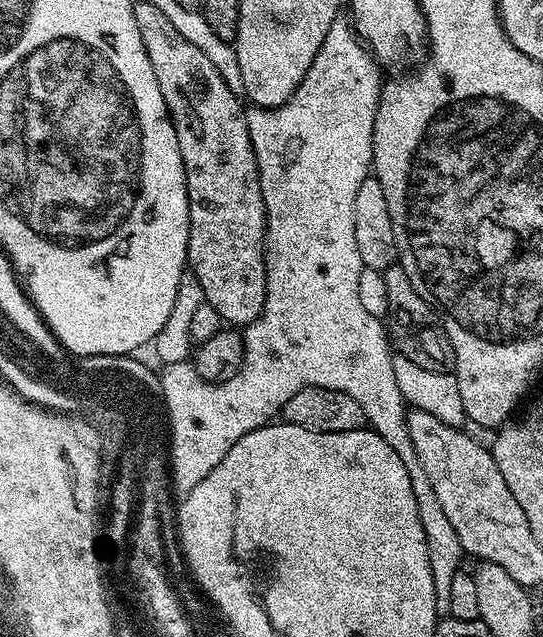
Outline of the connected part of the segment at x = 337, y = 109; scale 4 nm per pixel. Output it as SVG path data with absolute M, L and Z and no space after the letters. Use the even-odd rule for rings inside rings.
M340 18L329 26L329 34L325 34L325 42L321 42L321 50L313 58L313 66L301 78L301 86L297 86L294 94L287 99L284 104L276 108L256 108L248 107L245 111L245 122L249 126L249 142L253 142L253 154L257 162L259 171L259 181L261 182L261 198L265 202L265 218L267 219L267 230L263 233L263 265L267 271L267 289L265 290L265 302L261 314L252 324L246 325L242 329L243 337L243 361L241 370L233 374L220 384L206 384L200 376L195 375L194 363L169 364L162 369L159 381L163 387L163 400L167 403L167 419L169 424L177 428L177 478L175 484L178 489L193 490L201 478L209 478L213 466L233 450L233 446L245 434L253 430L263 428L266 424L272 423L282 413L285 402L297 394L297 390L305 390L309 386L318 388L328 388L329 390L341 390L349 394L349 398L354 398L356 402L361 402L361 410L367 412L367 424L378 436L385 438L393 450L397 450L397 458L405 462L405 470L409 473L409 478L413 482L413 498L417 498L417 514L421 514L421 526L425 530L425 542L429 546L429 566L433 570L433 590L435 591L435 614L439 618L450 617L449 594L452 583L457 579L455 572L455 552L457 553L457 541L453 525L445 515L445 510L441 510L441 502L437 502L437 493L429 483L429 477L425 474L425 466L421 466L421 458L417 458L417 449L413 446L413 438L409 438L409 426L407 425L407 413L409 405L404 400L401 390L397 390L397 377L393 374L393 345L387 335L384 321L380 317L369 314L365 306L361 306L361 297L357 295L357 282L361 282L363 273L363 263L361 254L357 250L357 238L353 235L353 201L357 198L357 189L361 187L361 182L365 182L367 176L372 175L373 169L371 159L373 158L373 122L377 118L377 106L379 105L379 80L380 65L374 56L371 55L366 44L355 35L354 27L347 18Z

